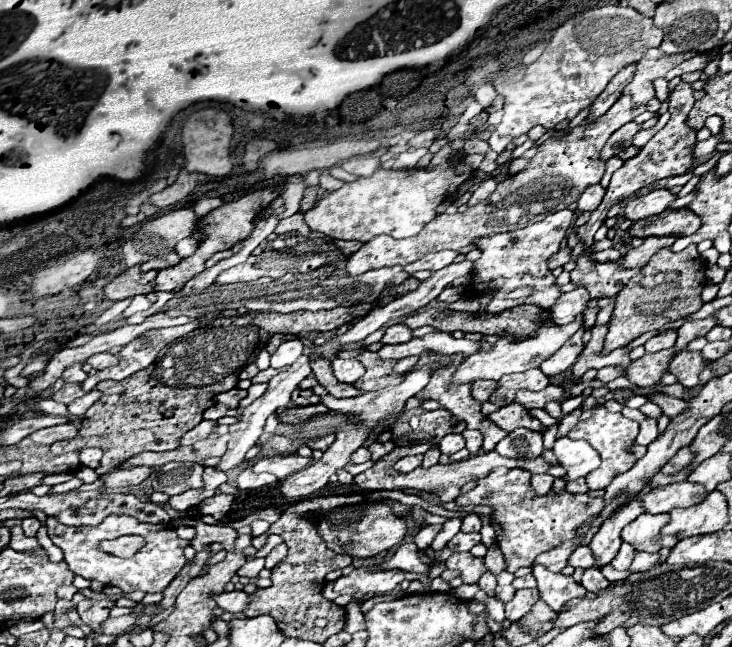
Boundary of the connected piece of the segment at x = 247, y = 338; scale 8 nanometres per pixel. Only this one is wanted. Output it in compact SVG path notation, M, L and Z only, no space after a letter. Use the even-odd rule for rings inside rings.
M378 301L361 303L351 307L336 307L319 312L293 312L293 314L243 314L233 318L219 318L211 326L201 326L183 340L173 342L167 350L161 350L159 358L147 366L147 370L135 372L133 376L115 382L103 380L97 384L101 390L101 400L91 406L85 414L79 434L71 440L55 442L50 446L53 455L60 455L87 446L103 450L97 474L115 470L127 458L143 450L173 450L179 446L179 438L201 422L201 414L213 406L213 398L221 392L233 388L239 382L239 372L251 364L269 338L277 332L281 334L307 334L307 332L329 332L343 324L349 324L358 316L367 315ZM167 410L173 410L167 416Z

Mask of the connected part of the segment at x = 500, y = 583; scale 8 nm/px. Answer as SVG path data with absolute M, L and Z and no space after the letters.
M501 572L499 576L497 576L497 588L495 588L495 592L493 592L493 596L497 598L497 600L501 600L501 602L509 602L511 598L513 598L513 594L515 594L515 588L513 588L513 574L511 572Z

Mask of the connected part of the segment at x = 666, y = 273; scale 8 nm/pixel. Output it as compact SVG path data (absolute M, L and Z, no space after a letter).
M691 244L681 252L671 252L669 248L659 250L643 268L641 272L631 278L625 288L617 294L615 310L611 318L609 332L605 336L603 354L611 350L623 348L635 338L645 332L655 332L663 328L667 322L677 318L685 318L697 312L703 306L701 290L707 283L705 277L706 265L697 251L697 245Z

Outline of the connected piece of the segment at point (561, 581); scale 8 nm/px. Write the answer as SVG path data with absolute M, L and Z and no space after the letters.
M535 566L533 576L537 578L537 588L541 592L541 600L547 602L555 612L561 612L565 604L573 598L583 598L587 590L579 586L573 576L563 576L549 572L545 566Z

